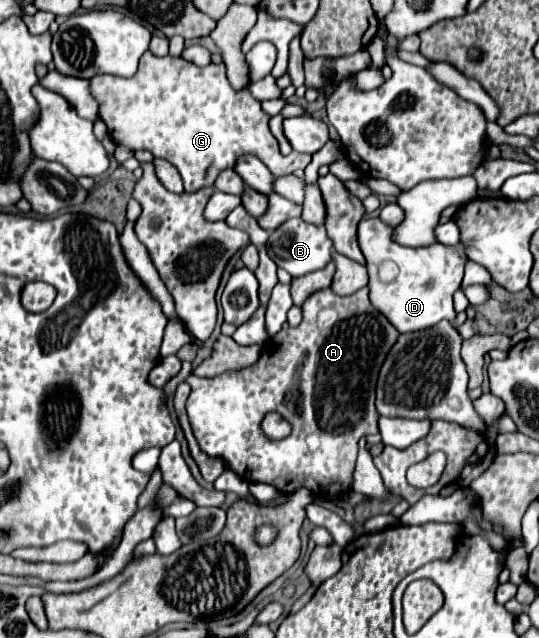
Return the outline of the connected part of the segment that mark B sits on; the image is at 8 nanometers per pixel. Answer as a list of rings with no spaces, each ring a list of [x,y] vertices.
[[[292,218],[270,234],[268,254],[278,268],[284,268],[290,276],[298,278],[324,268],[332,260],[332,240],[328,238],[324,226],[308,224],[302,218]]]

